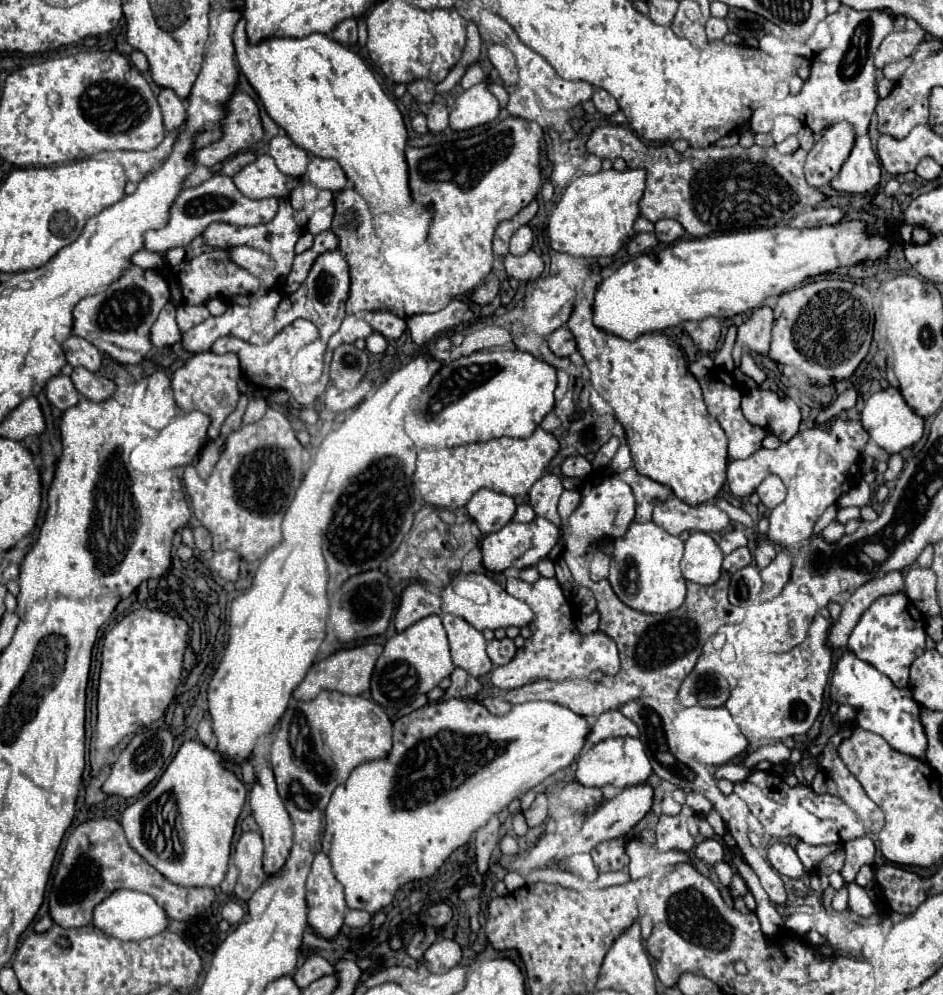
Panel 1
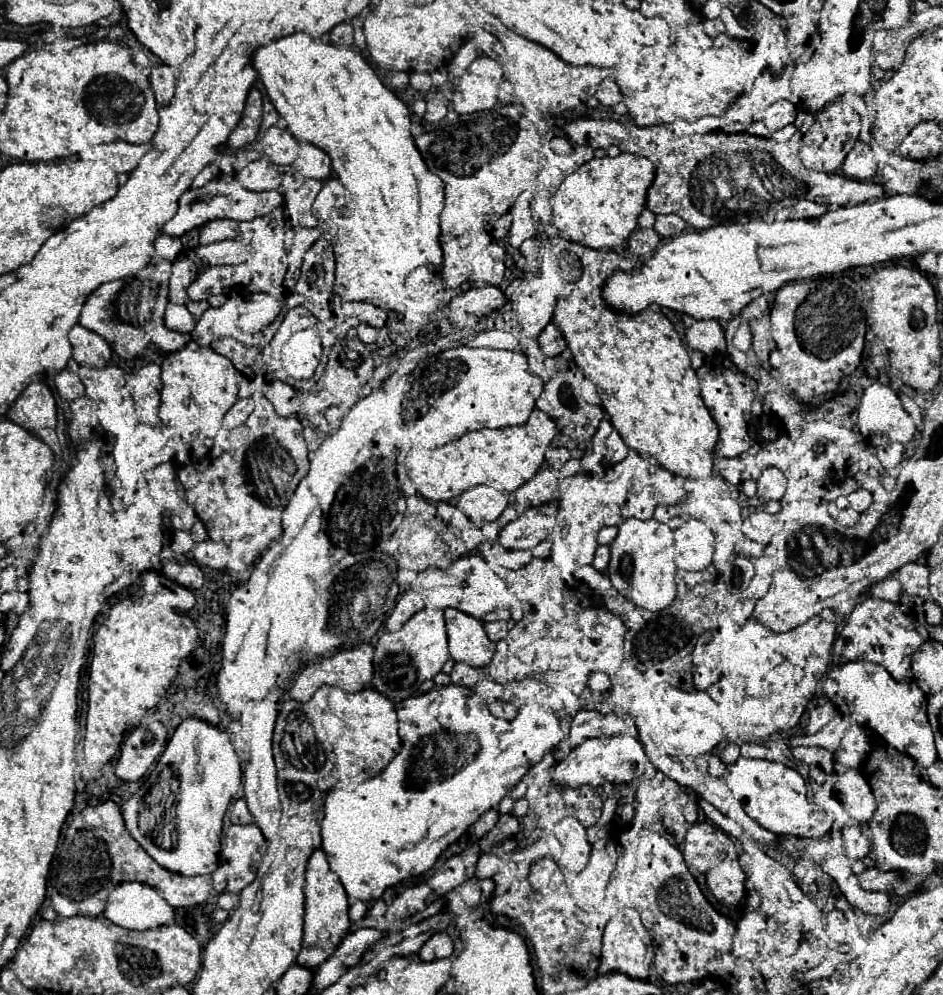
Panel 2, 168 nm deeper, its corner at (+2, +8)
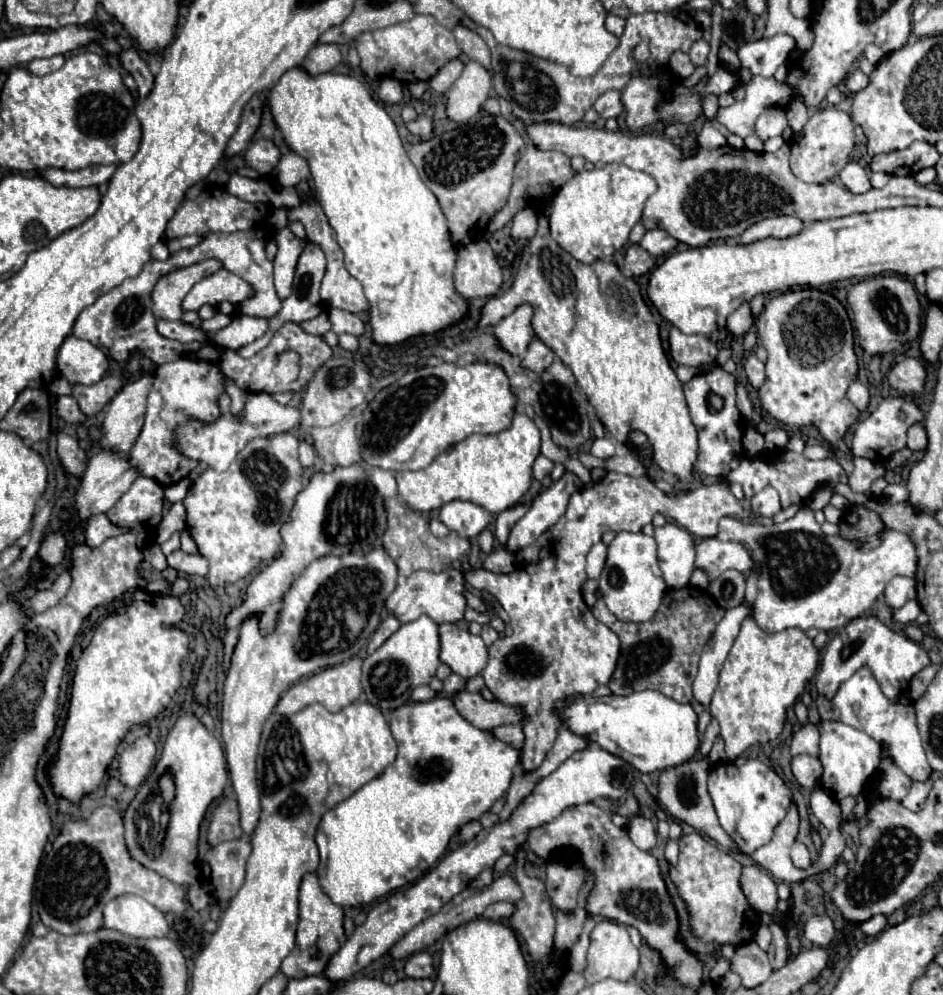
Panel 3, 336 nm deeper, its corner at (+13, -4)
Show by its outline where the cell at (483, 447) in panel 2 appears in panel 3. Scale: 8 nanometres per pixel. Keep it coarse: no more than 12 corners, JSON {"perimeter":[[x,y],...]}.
{"perimeter":[[526,414],[396,472],[418,512],[468,500],[490,514],[532,484],[540,430]]}

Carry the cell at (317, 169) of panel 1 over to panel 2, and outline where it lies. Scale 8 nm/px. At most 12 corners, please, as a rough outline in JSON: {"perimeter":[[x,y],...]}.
{"perimeter":[[301,144],[293,166],[303,178],[331,178],[329,156]]}

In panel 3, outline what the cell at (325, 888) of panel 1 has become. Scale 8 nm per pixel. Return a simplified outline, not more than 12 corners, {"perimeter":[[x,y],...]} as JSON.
{"perimeter":[[314,872],[300,884],[288,978],[322,974],[344,944],[344,912]]}

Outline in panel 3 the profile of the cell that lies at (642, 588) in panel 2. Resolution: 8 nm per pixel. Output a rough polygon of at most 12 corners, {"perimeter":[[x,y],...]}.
{"perimeter":[[618,532],[598,578],[624,622],[650,620],[666,592],[656,540]]}

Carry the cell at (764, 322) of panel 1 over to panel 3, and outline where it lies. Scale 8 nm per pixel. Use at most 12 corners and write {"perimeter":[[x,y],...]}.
{"perimeter":[[756,354],[746,358],[744,370],[750,384],[760,388],[764,364]]}

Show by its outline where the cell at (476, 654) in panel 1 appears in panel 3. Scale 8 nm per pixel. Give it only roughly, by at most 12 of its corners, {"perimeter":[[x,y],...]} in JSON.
{"perimeter":[[440,624],[440,660],[462,678],[484,670],[480,636]]}

